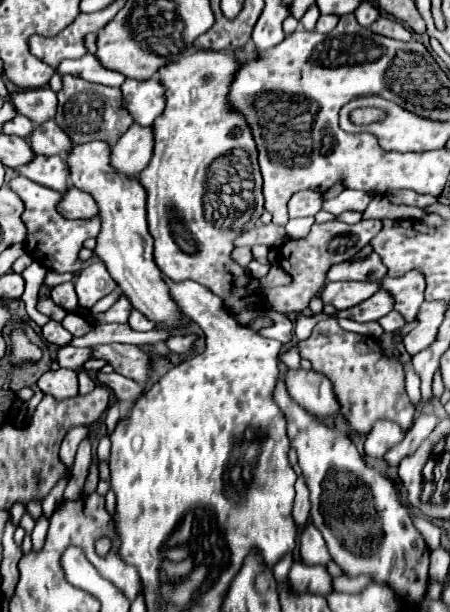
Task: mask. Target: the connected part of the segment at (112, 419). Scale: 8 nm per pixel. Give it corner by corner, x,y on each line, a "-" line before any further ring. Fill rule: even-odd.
115,402
106,410
106,418
105,418
105,424
107,427
107,435
110,435
117,423
119,422
119,419
121,418
120,410
119,410
119,402

